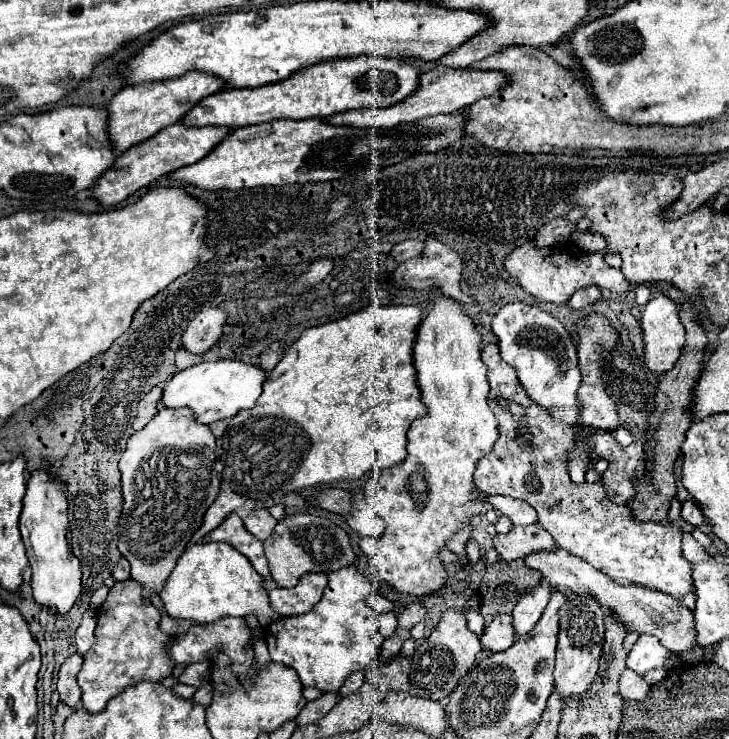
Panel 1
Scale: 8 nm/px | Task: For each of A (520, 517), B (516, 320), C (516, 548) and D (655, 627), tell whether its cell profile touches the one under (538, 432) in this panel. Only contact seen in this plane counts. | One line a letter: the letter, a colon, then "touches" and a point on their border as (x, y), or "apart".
A: touches (513, 498)
B: touches (527, 392)
C: touches (548, 533)
D: touches (586, 561)

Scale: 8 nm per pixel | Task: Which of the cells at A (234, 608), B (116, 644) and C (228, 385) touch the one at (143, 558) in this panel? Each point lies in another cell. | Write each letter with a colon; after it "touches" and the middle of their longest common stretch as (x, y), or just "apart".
A: touches (172, 568)
B: touches (142, 588)
C: touches (189, 408)

